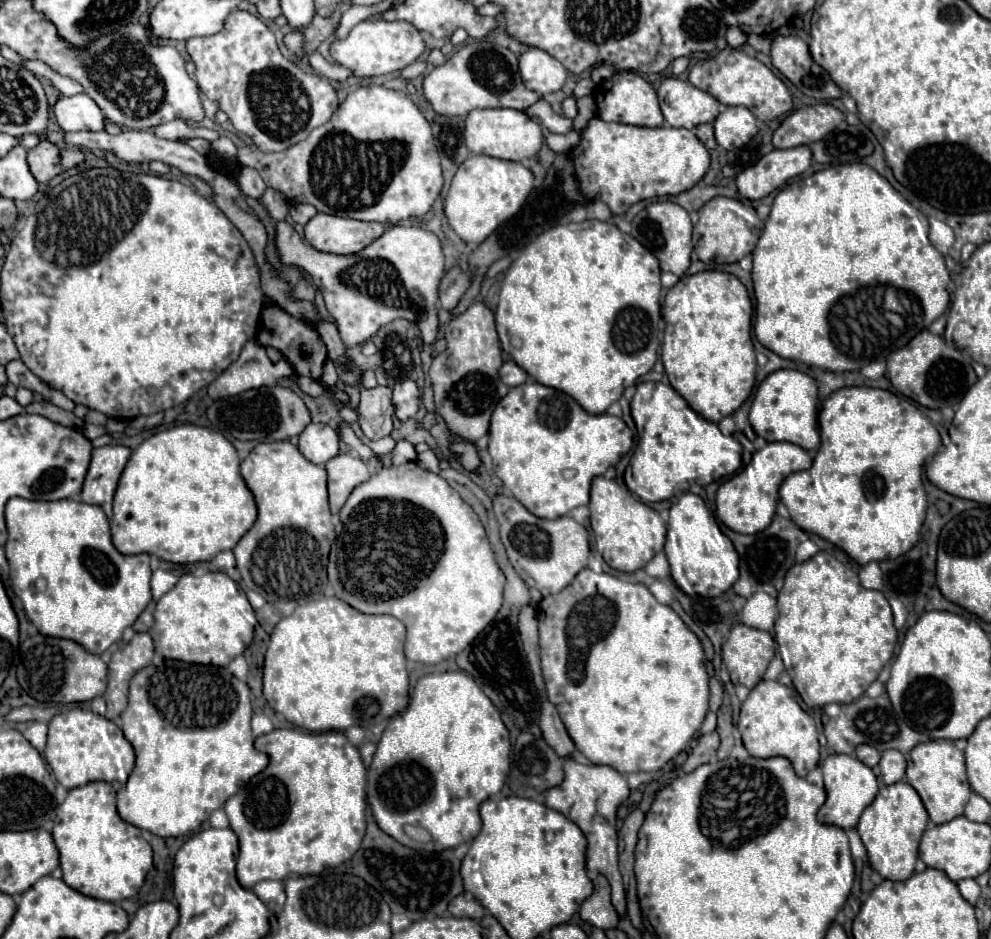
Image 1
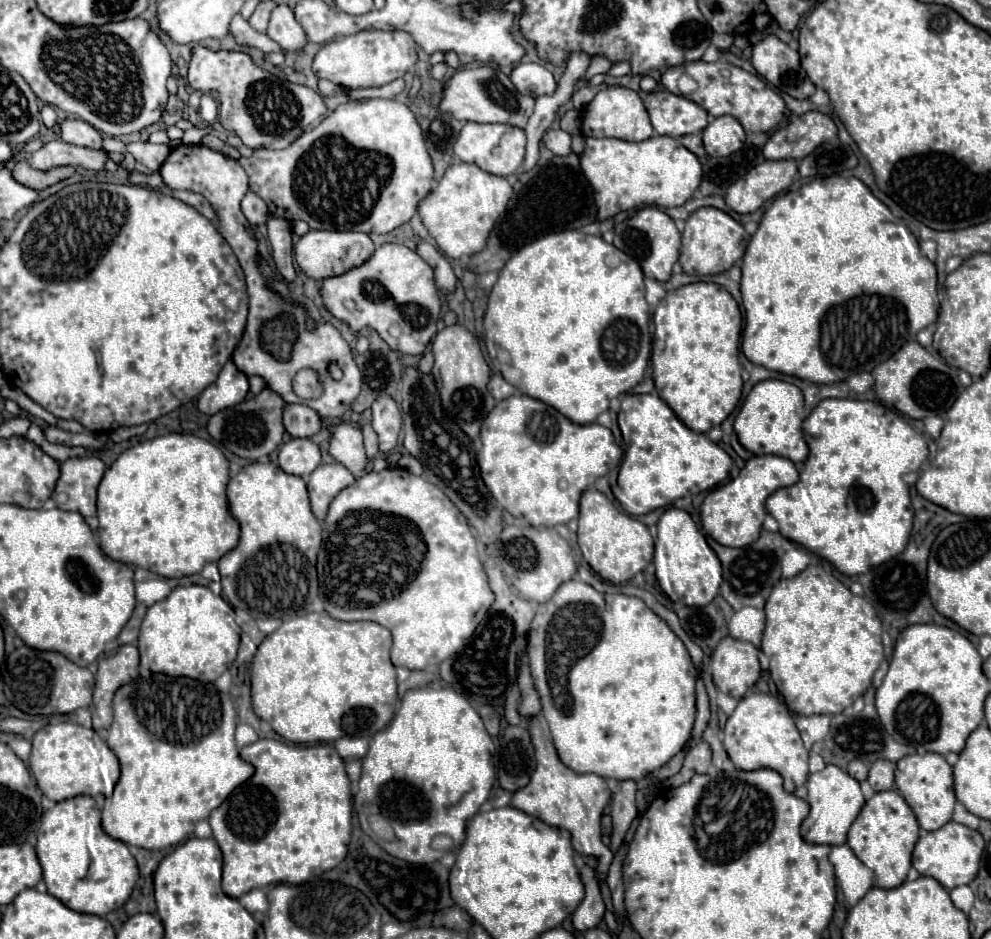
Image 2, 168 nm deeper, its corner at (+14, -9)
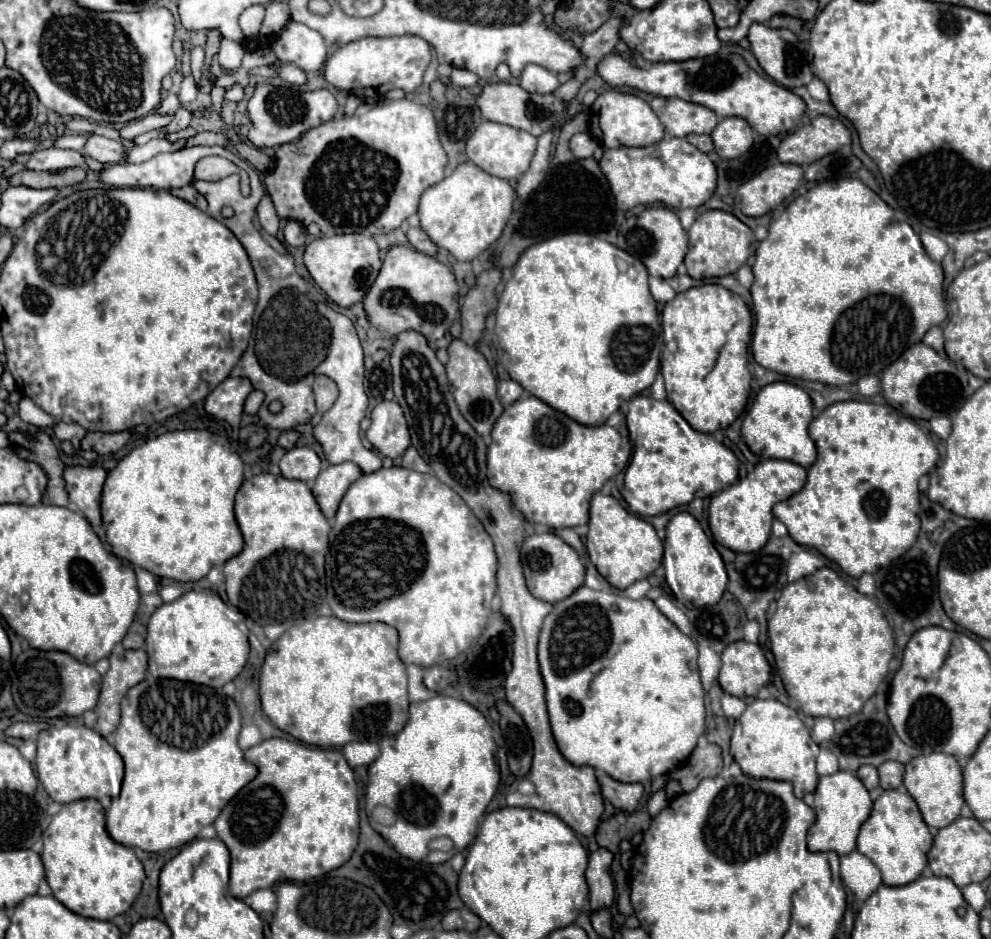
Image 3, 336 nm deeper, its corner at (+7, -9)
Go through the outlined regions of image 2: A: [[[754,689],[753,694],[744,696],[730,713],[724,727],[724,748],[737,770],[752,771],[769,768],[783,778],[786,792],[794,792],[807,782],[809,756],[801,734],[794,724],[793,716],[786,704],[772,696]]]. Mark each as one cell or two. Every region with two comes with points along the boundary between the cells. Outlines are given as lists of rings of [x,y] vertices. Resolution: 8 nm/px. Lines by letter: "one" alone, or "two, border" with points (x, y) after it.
A: one

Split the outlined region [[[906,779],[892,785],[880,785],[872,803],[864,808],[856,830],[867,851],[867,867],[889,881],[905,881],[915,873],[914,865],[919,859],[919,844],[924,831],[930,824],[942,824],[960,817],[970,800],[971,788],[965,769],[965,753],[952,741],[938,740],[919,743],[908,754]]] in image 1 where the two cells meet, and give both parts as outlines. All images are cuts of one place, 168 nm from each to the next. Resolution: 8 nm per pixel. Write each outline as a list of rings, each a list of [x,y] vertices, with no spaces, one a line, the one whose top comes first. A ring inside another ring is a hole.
[[[935,740],[916,745],[909,751],[905,776],[907,783],[916,789],[922,799],[930,823],[946,823],[964,813],[971,788],[965,769],[965,753],[952,741]]]
[[[906,779],[892,785],[880,785],[876,798],[864,808],[855,828],[867,851],[868,869],[876,870],[889,881],[909,879],[915,873],[921,837],[930,824],[922,799]]]

